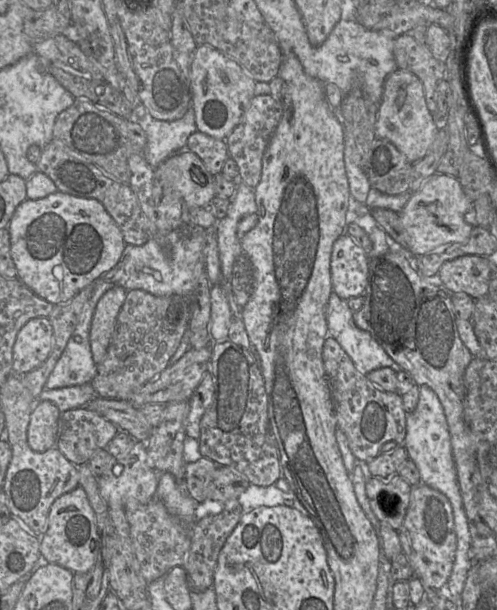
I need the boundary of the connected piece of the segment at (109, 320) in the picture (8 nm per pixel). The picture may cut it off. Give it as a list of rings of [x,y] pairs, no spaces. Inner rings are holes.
[[[113,286],[98,300],[89,332],[93,361],[100,364],[107,354],[117,316],[126,299],[127,290]]]

